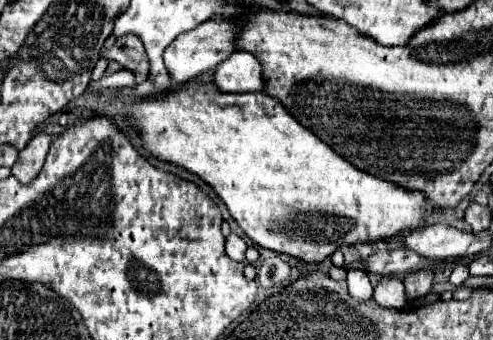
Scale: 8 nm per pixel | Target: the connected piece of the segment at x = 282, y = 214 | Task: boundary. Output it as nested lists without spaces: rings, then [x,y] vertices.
[[[185,83],[185,85],[177,85],[171,91],[155,97],[153,101],[143,101],[143,105],[131,105],[125,109],[125,117],[129,121],[129,125],[133,125],[143,141],[145,151],[149,151],[155,159],[161,161],[169,161],[173,165],[179,165],[183,169],[187,169],[189,173],[197,175],[199,179],[203,179],[227,205],[231,217],[237,221],[237,225],[243,229],[243,233],[257,243],[263,249],[269,251],[277,251],[283,255],[291,255],[297,257],[301,261],[307,263],[321,263],[325,261],[335,249],[343,247],[343,245],[357,245],[357,243],[375,243],[379,239],[387,239],[393,237],[397,233],[403,231],[413,231],[419,225],[425,225],[425,221],[433,215],[433,209],[429,207],[429,203],[425,203],[425,199],[421,199],[421,195],[413,195],[413,191],[405,191],[403,187],[393,187],[393,183],[385,183],[381,179],[373,179],[373,175],[365,175],[363,171],[355,169],[351,163],[345,163],[345,159],[341,159],[341,155],[337,155],[329,145],[321,143],[321,139],[317,139],[309,129],[305,129],[285,107],[281,101],[277,101],[275,97],[267,95],[265,91],[261,93],[223,93],[219,91],[215,85],[211,83]]]

